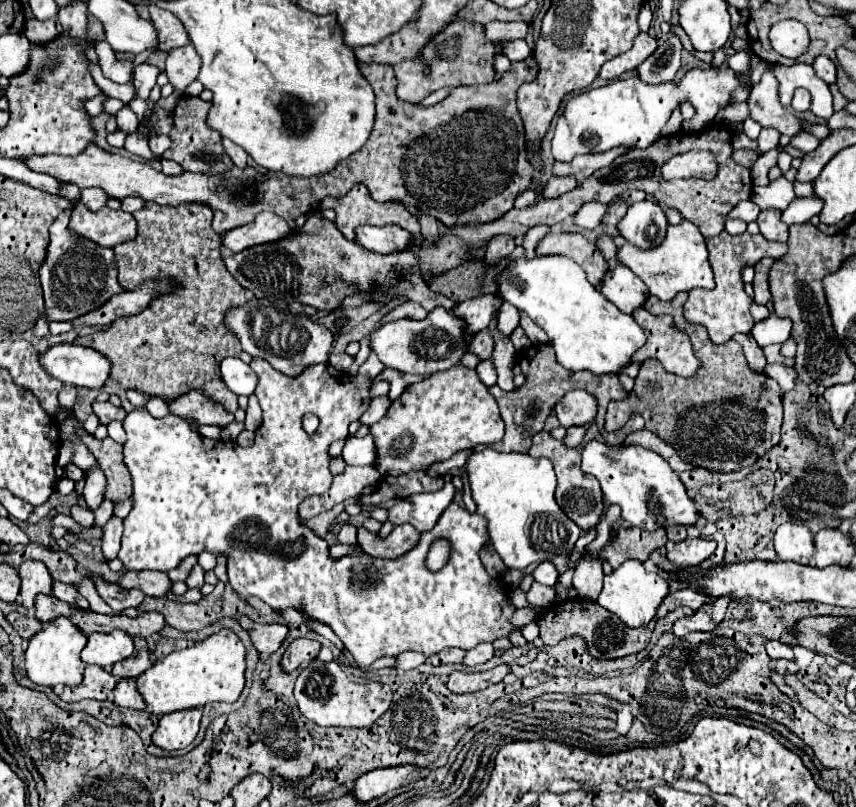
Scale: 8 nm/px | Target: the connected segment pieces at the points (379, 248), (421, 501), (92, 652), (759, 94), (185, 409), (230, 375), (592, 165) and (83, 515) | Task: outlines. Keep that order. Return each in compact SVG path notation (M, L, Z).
M395 224L359 226L355 228L355 242L365 250L373 250L379 254L393 254L409 248L413 242L413 234Z
M447 482L439 492L421 492L421 494L403 498L387 510L389 522L393 526L409 522L417 528L417 532L427 532L437 524L443 510L451 504L453 494L455 494L455 488L451 482Z
M115 630L109 634L91 634L81 652L81 660L95 666L113 666L115 662L129 658L133 652L133 640L125 632Z
M767 70L763 74L763 80L753 86L753 92L747 104L751 110L751 118L761 126L773 126L787 136L795 136L803 132L799 118L795 114L789 114L783 106L779 106L777 80L771 70Z
M191 390L183 396L177 396L167 402L171 414L195 422L195 424L209 424L209 426L227 426L233 422L233 414L227 412L221 404L215 404L207 398L201 390Z
M239 358L223 360L221 376L227 388L237 396L251 396L257 388L257 374L251 370L249 364L241 362Z
M619 146L619 148L613 148L613 150L601 152L601 154L575 156L575 158L573 158L571 162L567 162L567 164L555 162L553 174L555 174L555 176L575 176L579 182L583 182L583 180L589 178L595 170L609 166L617 156L623 156L623 154L627 154L627 152L629 152L627 148Z
M73 506L71 510L71 516L77 524L81 524L83 528L91 528L93 526L93 512L85 506Z

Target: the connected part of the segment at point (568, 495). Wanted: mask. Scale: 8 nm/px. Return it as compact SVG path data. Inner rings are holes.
M537 432L533 436L533 444L527 450L529 456L545 456L553 462L555 468L555 476L557 476L557 490L555 490L555 500L559 504L559 508L581 528L581 530L589 530L593 526L597 526L597 522L601 520L601 512L603 512L603 494L599 488L599 482L595 480L595 476L587 476L581 472L581 450L577 448L567 448L563 444L563 440L555 440L549 432Z

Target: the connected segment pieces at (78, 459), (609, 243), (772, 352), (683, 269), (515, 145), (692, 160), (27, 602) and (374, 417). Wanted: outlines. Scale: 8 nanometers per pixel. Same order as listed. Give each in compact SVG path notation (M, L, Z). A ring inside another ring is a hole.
M73 442L73 458L71 458L71 464L79 466L85 474L93 468L93 464L97 464L97 460L93 458L93 454L85 448L83 442Z
M599 236L597 248L601 250L601 254L605 256L607 262L611 262L611 264L613 264L613 260L617 262L617 246L615 246L613 238L609 238L609 236Z
M771 344L771 346L763 348L763 352L765 352L765 358L767 358L767 364L785 364L787 366L794 365L794 358L783 358L783 356L779 354L779 348L781 348L779 344Z
M681 220L677 226L669 226L663 244L655 248L641 250L637 246L623 244L623 248L619 248L619 262L631 268L649 288L649 294L657 296L659 300L671 300L679 292L689 292L693 288L713 288L713 272L707 260L705 238L687 220Z
M529 56L523 62L513 62L511 68L501 74L499 80L491 84L475 84L475 86L459 86L453 88L451 94L441 100L439 104L431 108L423 108L419 104L409 104L409 102L399 102L395 96L395 74L389 64L359 64L359 72L365 76L365 80L371 84L375 92L375 124L369 140L365 146L351 154L343 164L339 162L331 172L323 176L313 176L313 178L301 178L301 176L287 176L283 172L257 172L255 168L231 168L223 174L193 174L193 172L183 172L179 176L167 176L163 172L153 170L147 162L135 162L131 158L123 158L119 154L109 154L101 150L95 144L89 144L81 154L77 156L59 156L59 154L43 154L43 156L29 156L25 158L25 164L35 170L35 172L45 172L59 182L69 182L79 188L103 188L109 198L123 200L125 196L139 196L143 200L153 200L157 204L169 204L177 206L183 202L201 202L209 204L213 210L213 232L217 236L223 236L225 232L245 226L251 222L261 210L269 210L287 222L295 226L295 218L303 216L307 212L315 212L319 208L319 202L325 196L333 198L343 198L355 184L367 186L369 194L377 202L407 202L411 206L421 208L423 200L423 210L431 212L439 222L445 226L453 226L457 222L463 224L485 224L491 220L497 220L503 216L507 210L513 208L513 202L519 194L523 194L533 178L533 166L527 160L525 152L525 130L523 122L517 112L515 104L515 94L517 88L525 82L531 82L539 74L539 64L535 62L533 56ZM399 108L409 108L409 120L401 120L395 110Z
M689 150L669 158L661 166L661 176L667 180L693 177L709 181L717 176L717 162L707 150Z
M27 560L19 566L19 578L21 578L21 604L29 610L35 604L35 598L39 594L51 594L51 576L43 562Z
M387 396L373 398L371 406L367 408L367 412L363 412L363 414L361 414L361 418L359 418L361 426L371 426L371 424L379 422L379 420L385 416L385 412L387 412L387 408L389 408L389 404L391 404L391 402L389 402L389 398L387 398Z

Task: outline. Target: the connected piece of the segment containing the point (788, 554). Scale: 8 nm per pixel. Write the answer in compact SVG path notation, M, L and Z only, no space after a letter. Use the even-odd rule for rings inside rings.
M781 524L775 532L775 552L777 558L783 562L797 562L797 564L811 564L813 558L813 534L803 524Z

